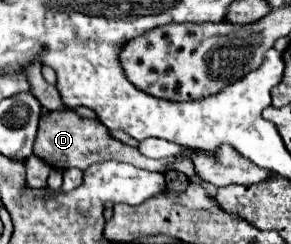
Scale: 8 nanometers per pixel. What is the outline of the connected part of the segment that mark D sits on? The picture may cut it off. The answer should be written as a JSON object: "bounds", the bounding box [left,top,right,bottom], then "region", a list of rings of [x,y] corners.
{"bounds":[34,110,176,174],"region":[[[44,110],[42,112],[38,136],[36,136],[36,142],[34,142],[34,154],[56,170],[68,170],[68,168],[86,170],[90,164],[96,164],[96,162],[118,160],[118,162],[128,162],[128,164],[132,164],[136,168],[142,168],[142,170],[164,174],[166,170],[170,170],[172,162],[176,160],[176,158],[162,158],[162,160],[146,158],[144,154],[140,154],[138,148],[132,148],[132,146],[122,144],[116,138],[112,138],[110,130],[104,124],[100,124],[98,120],[82,118],[72,110],[62,110],[62,112]]]}

